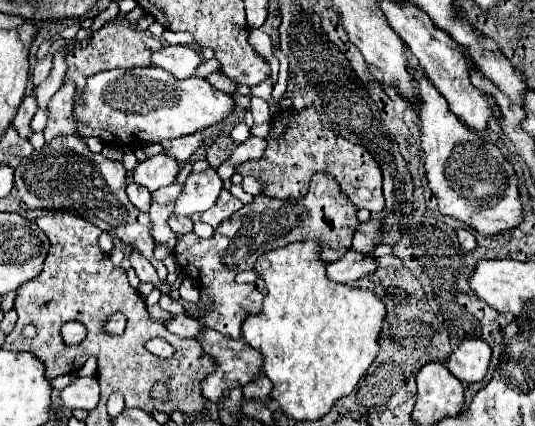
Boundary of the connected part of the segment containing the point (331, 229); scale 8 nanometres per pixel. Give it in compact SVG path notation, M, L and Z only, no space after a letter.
M317 172L311 178L309 192L299 202L295 202L293 198L279 200L279 198L271 198L271 196L265 196L265 194L257 194L251 204L245 204L229 220L219 224L215 228L215 234L209 240L203 240L203 238L195 236L193 232L177 234L175 258L177 258L177 264L183 268L183 272L201 286L201 300L213 300L213 304L215 304L215 310L201 316L201 320L205 320L205 324L209 328L213 328L213 330L217 330L217 332L221 332L229 338L241 338L241 324L245 322L245 318L249 318L251 314L259 314L262 310L265 287L261 278L258 279L256 284L235 282L235 276L237 276L239 270L251 270L255 266L257 258L267 250L275 250L275 248L287 246L291 242L303 242L303 240L313 240L313 242L321 244L323 246L321 256L323 256L325 262L337 262L345 252L351 250L351 240L353 240L353 234L357 232L359 224L361 222L357 218L357 208L353 208L353 204L349 204L349 200L345 200L345 194L341 192L333 174Z

